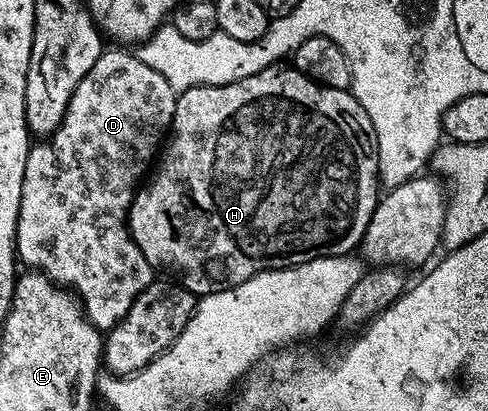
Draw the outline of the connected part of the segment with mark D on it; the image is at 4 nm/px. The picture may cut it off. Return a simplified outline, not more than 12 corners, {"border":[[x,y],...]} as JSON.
{"border":[[106,50],[24,166],[17,259],[115,328],[172,86]]}

